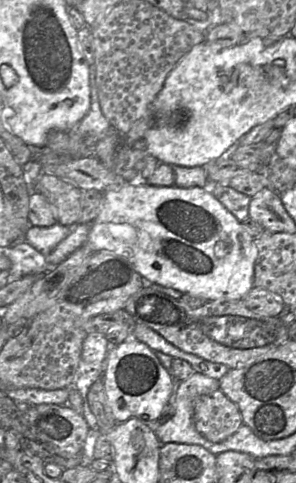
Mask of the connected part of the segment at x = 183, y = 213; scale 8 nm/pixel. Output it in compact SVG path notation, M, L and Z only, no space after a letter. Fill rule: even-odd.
M128 182L103 192L99 214L84 244L93 253L108 252L127 259L147 283L174 288L208 301L241 300L254 287L257 248L254 238L210 191L202 187L153 186Z

